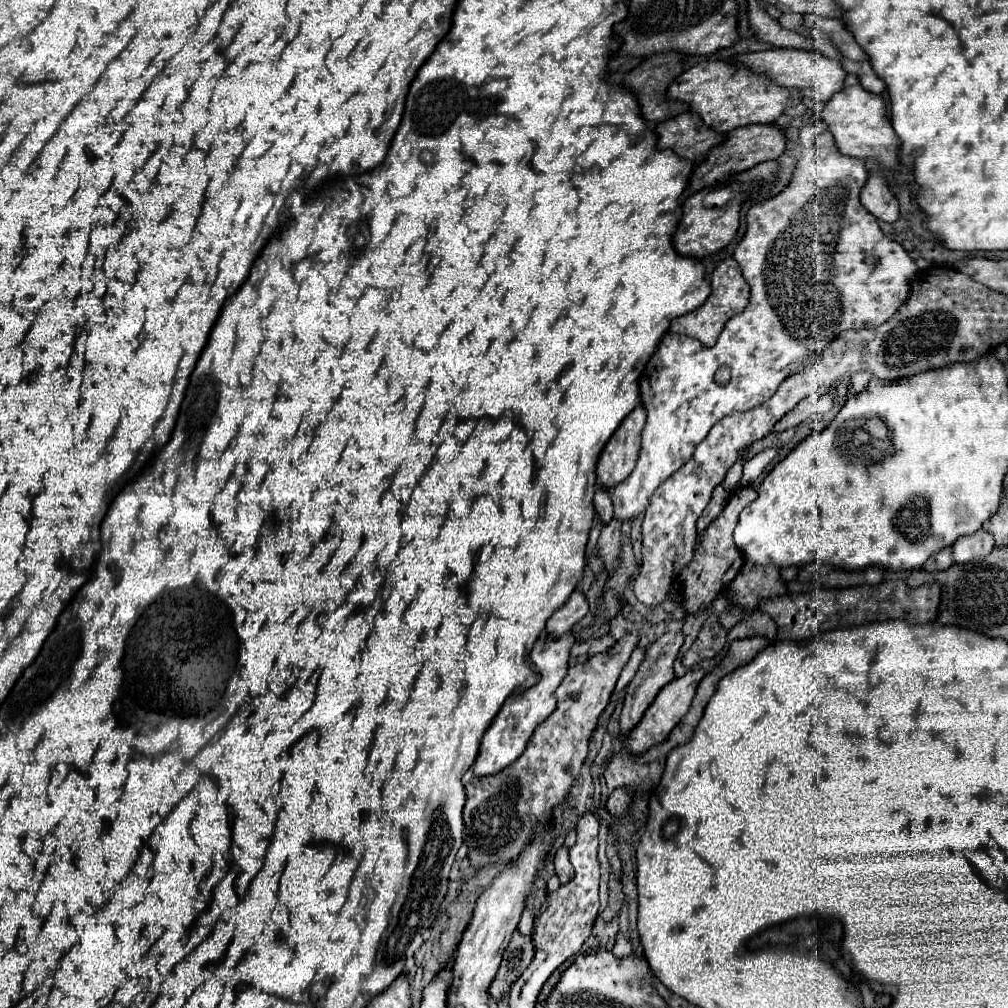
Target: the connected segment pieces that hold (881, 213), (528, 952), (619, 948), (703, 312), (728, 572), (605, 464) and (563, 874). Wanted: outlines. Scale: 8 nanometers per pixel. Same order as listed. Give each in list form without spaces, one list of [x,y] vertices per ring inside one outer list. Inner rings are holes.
[[[869,171],[869,177],[859,193],[861,205],[881,221],[893,223],[899,217],[899,203],[889,189],[883,171]]]
[[[515,931],[513,939],[509,941],[503,953],[501,967],[489,987],[491,997],[499,999],[513,985],[513,981],[529,967],[529,963],[533,961],[533,955],[535,955],[533,939],[529,935],[521,935],[519,931]]]
[[[619,933],[619,935],[617,935],[617,941],[615,941],[615,947],[613,947],[613,955],[615,955],[615,957],[627,957],[627,955],[631,955],[631,953],[633,953],[633,947],[631,947],[629,939]]]
[[[727,257],[725,261],[721,261],[721,263],[715,267],[715,271],[713,271],[713,275],[711,275],[711,295],[707,297],[707,301],[705,301],[701,307],[697,307],[695,311],[677,317],[677,319],[671,323],[669,331],[681,333],[681,335],[687,335],[687,337],[693,337],[693,339],[699,339],[703,345],[713,345],[713,341],[717,341],[723,325],[725,325],[733,315],[741,313],[741,311],[745,309],[747,301],[749,301],[749,285],[745,283],[745,279],[743,279],[743,275],[741,275],[739,265],[737,265],[731,257]]]
[[[739,487],[731,493],[725,509],[719,513],[719,517],[697,537],[695,541],[695,555],[687,567],[683,567],[679,579],[683,585],[683,609],[687,613],[701,611],[709,607],[709,603],[735,579],[735,575],[743,567],[743,555],[737,551],[737,545],[733,543],[733,529],[737,525],[739,513],[743,507],[747,507],[751,501],[757,499],[757,491],[753,487]]]
[[[637,405],[625,417],[625,421],[621,421],[617,431],[611,435],[597,463],[597,483],[599,485],[615,487],[617,483],[629,477],[637,461],[645,417],[647,415],[645,415],[643,405]]]
[[[561,845],[557,849],[553,863],[555,863],[555,873],[561,879],[561,883],[567,883],[567,881],[573,879],[573,865],[569,861],[569,847],[567,845]]]

